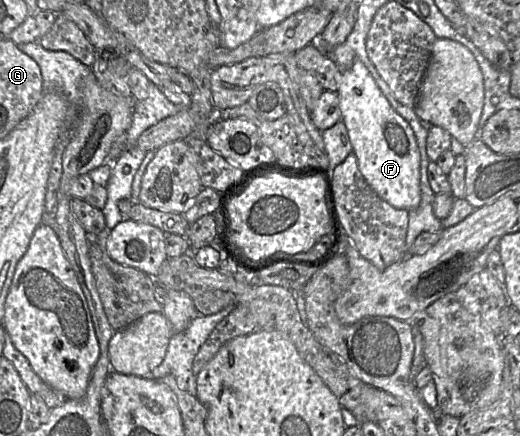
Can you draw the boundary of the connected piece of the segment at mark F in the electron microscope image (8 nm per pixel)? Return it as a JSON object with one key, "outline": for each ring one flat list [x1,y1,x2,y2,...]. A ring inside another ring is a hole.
{"outline":[[356,60,353,65,347,69,342,70,342,82,337,89,337,93,339,96,339,107,341,110,341,120,344,122,348,136,352,145,353,153,357,157,358,161,358,168,362,173,363,177,365,178,366,182,372,188,372,190,383,200,389,203,391,206,397,209,404,209,404,210,412,210,418,207,421,201,421,191,420,191,420,153,417,147,416,139,414,136,414,132,409,125,409,123,400,115,398,114,394,108,391,106,388,99,380,90,379,86,377,85,376,81,374,80,373,76,369,72,368,68,359,60]]}

